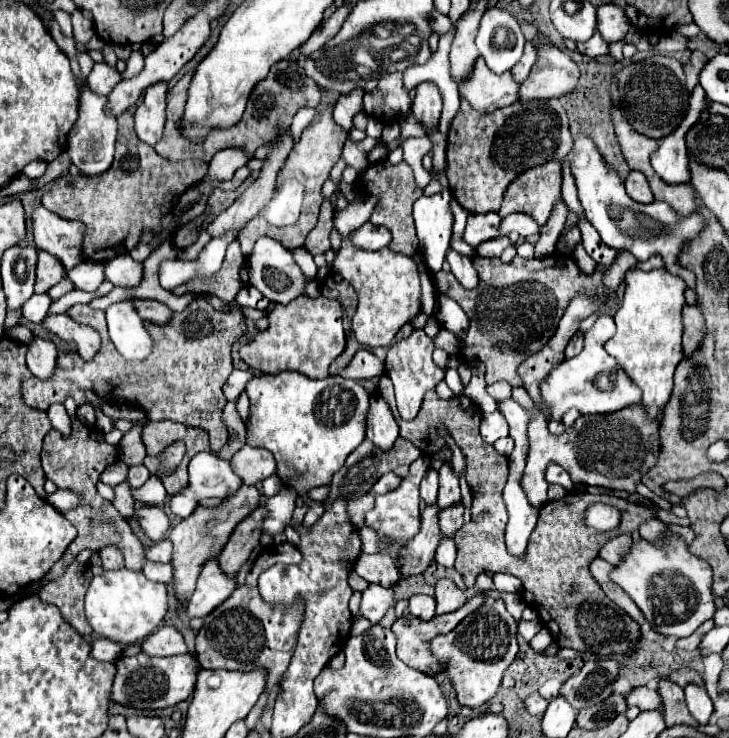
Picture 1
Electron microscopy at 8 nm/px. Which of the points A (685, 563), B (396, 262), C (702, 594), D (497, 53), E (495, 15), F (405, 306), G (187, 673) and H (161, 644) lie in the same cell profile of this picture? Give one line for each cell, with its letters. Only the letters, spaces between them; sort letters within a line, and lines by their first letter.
A C
B F
D E
G
H

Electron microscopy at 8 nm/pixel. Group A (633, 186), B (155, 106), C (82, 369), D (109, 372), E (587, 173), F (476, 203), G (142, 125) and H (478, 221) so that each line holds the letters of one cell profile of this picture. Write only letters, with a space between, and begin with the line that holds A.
A
B G
C D
E
F
H

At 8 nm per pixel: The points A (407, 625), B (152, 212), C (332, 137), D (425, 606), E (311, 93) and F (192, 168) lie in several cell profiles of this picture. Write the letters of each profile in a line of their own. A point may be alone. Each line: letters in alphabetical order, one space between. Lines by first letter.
A
B F
C
D
E

